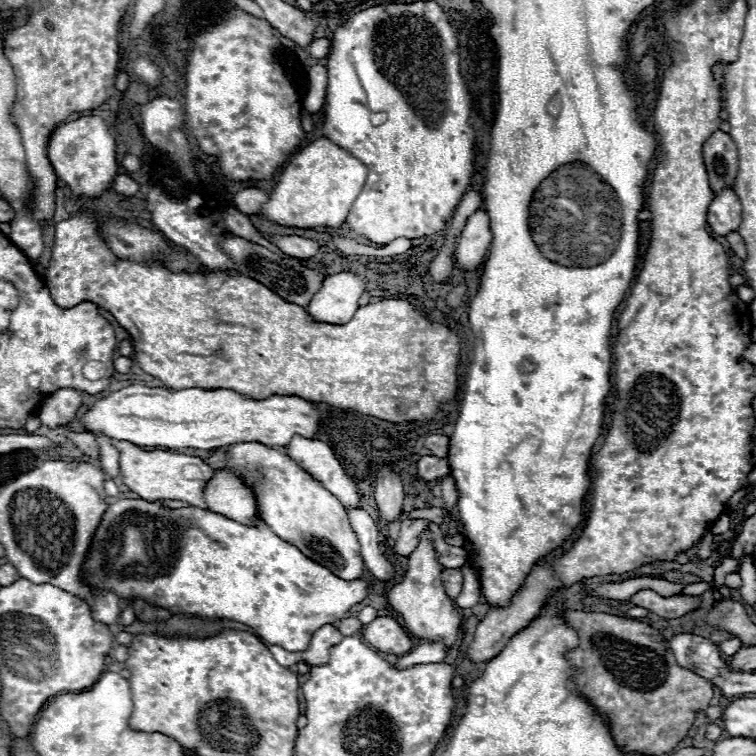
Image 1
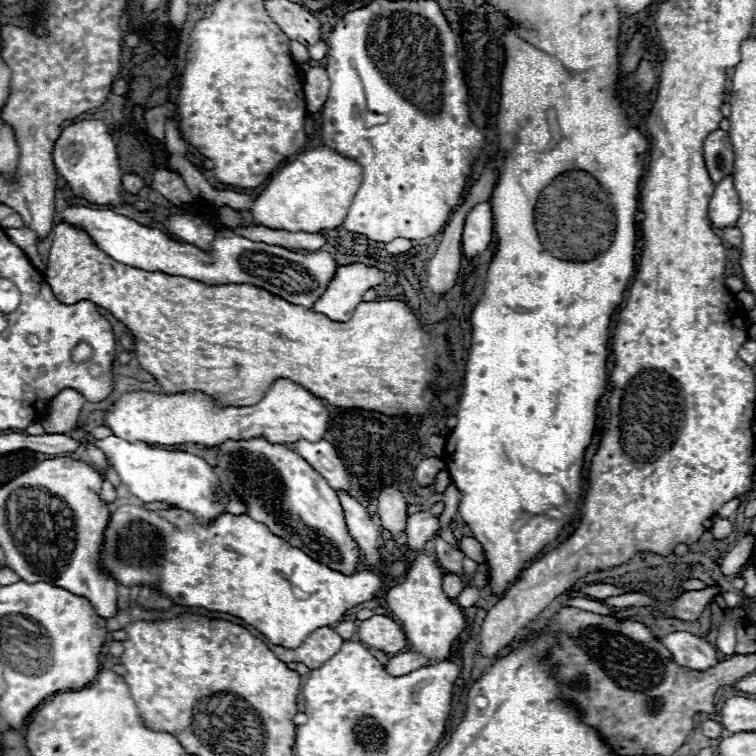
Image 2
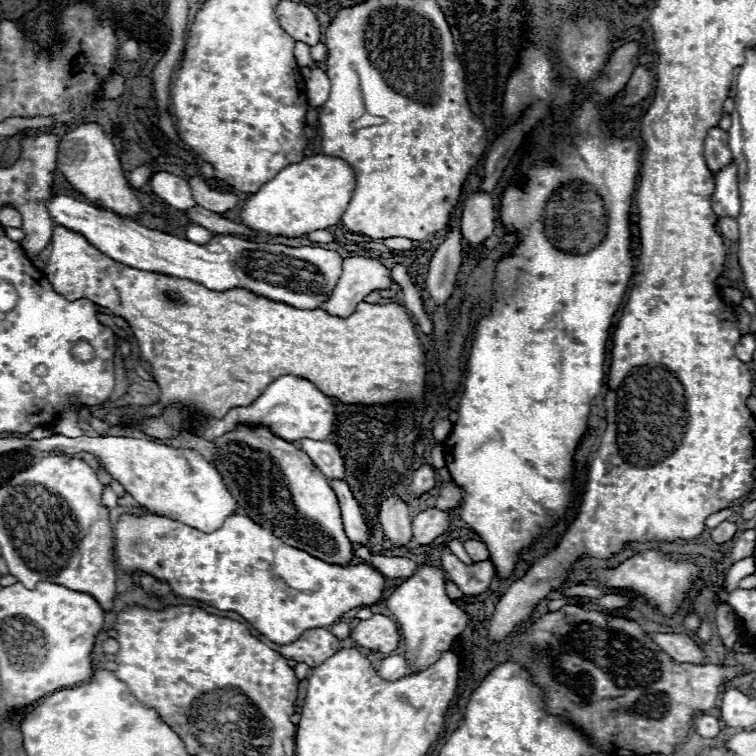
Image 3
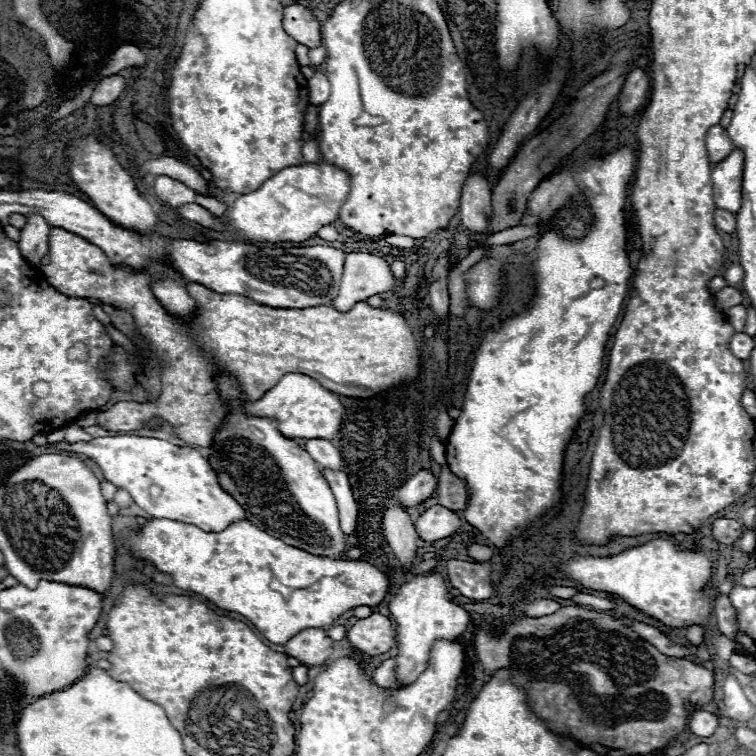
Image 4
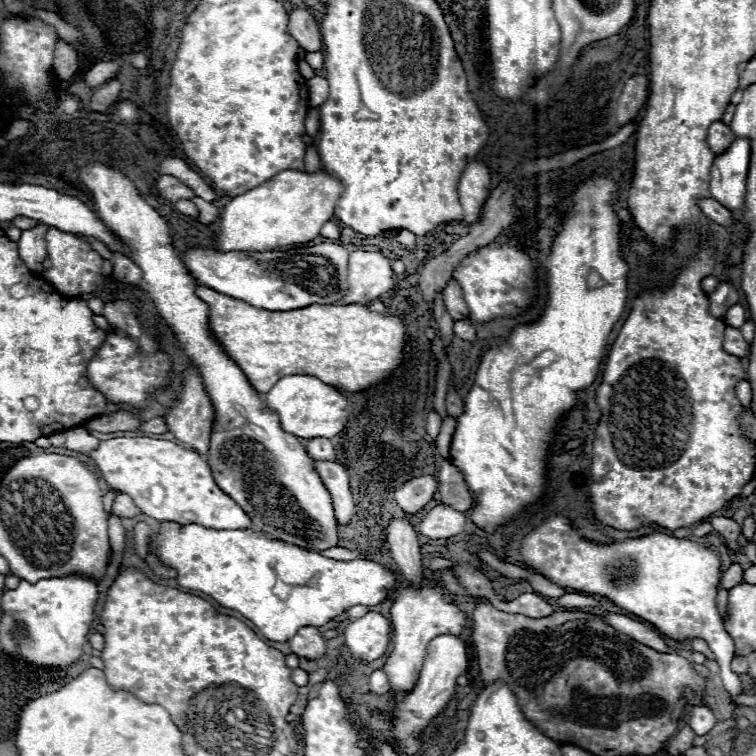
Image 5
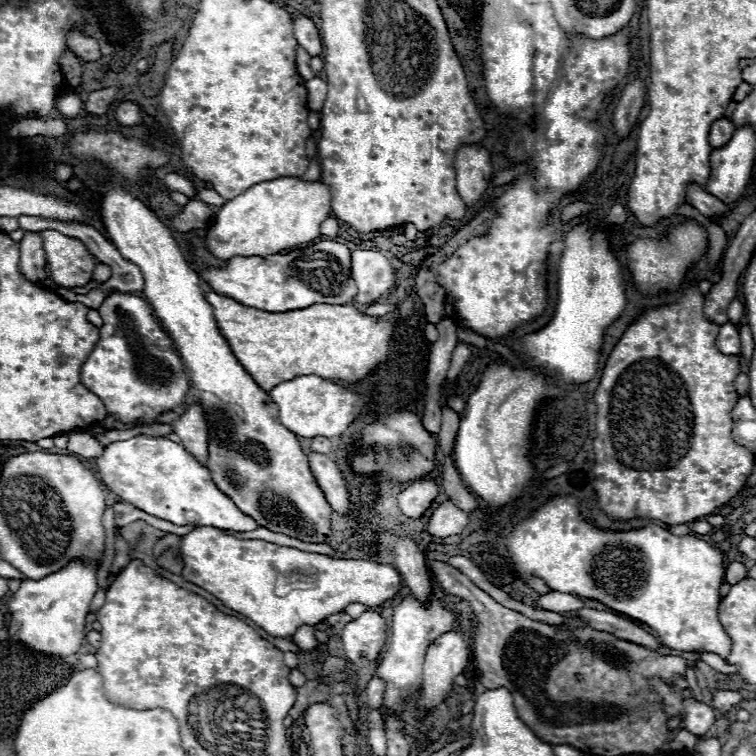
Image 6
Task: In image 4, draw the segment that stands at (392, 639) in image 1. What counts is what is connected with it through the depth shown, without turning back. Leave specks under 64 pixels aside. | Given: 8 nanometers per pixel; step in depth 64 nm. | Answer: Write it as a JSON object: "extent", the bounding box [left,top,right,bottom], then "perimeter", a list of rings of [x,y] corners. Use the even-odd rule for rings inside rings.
{"extent":[346,614,396,656],"perimeter":[[[372,614],[364,620],[358,620],[346,634],[346,638],[368,656],[384,654],[396,644],[396,630],[392,620],[382,614]]]}

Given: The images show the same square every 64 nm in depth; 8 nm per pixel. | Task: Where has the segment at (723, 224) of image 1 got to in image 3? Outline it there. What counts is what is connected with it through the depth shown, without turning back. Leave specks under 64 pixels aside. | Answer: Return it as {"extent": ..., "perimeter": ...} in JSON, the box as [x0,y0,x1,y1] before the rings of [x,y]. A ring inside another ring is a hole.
{"extent":[712,164,740,218],"perimeter":[[[728,164],[718,176],[714,176],[714,184],[716,188],[712,194],[712,210],[716,218],[736,218],[740,212],[736,164]]]}

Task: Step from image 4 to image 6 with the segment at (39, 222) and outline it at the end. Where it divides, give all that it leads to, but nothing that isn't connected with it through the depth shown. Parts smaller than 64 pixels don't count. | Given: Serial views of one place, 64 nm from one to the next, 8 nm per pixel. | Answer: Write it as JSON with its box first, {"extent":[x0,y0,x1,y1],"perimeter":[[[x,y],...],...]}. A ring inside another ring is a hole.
{"extent":[20,232,46,282],"perimeter":[[[24,232],[24,238],[20,240],[22,274],[32,282],[40,282],[42,278],[46,278],[44,264],[46,264],[46,256],[44,256],[44,244],[40,232]]]}

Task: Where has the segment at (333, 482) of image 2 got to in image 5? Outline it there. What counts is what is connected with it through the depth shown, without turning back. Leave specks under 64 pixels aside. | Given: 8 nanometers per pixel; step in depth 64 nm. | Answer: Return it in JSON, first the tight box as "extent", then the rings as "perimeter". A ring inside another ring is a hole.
{"extent":[306,438,338,462],"perimeter":[[[312,438],[312,440],[308,440],[306,450],[308,450],[308,454],[310,454],[314,460],[338,462],[336,450],[334,450],[334,446],[332,446],[332,442],[330,442],[328,438]]]}

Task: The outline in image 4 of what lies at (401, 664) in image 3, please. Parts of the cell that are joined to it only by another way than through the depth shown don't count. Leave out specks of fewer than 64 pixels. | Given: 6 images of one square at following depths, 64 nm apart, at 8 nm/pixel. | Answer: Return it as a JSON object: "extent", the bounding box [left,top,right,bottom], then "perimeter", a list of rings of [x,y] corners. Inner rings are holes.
{"extent":[372,658,396,688],"perimeter":[[[394,658],[384,660],[384,662],[372,672],[372,678],[376,680],[378,686],[382,686],[382,688],[392,688],[392,686],[396,684],[396,660],[394,660]]]}

